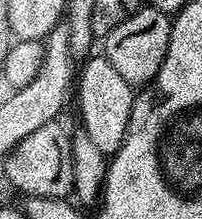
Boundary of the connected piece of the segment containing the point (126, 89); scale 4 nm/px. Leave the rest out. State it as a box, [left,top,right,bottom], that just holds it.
[75,56,135,156]

